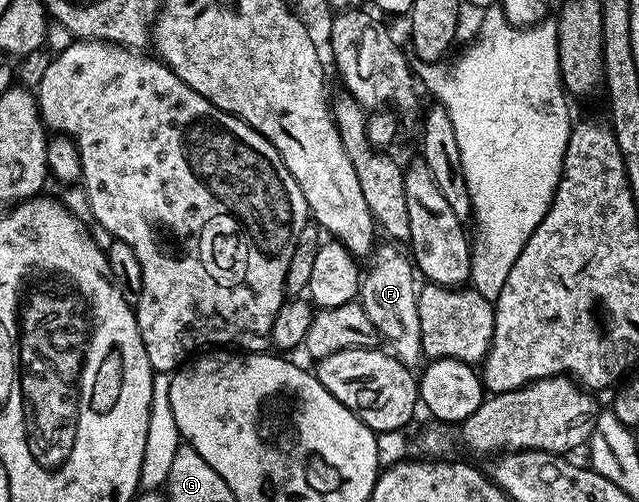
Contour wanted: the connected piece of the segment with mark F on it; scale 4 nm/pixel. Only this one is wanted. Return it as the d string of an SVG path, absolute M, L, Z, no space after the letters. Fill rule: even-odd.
M376 244L370 258L371 270L364 272L359 286L358 302L363 306L369 323L373 323L376 334L387 340L386 348L392 357L408 367L415 367L424 360L421 347L421 319L417 319L419 289L415 285L417 270L408 254L398 244Z

